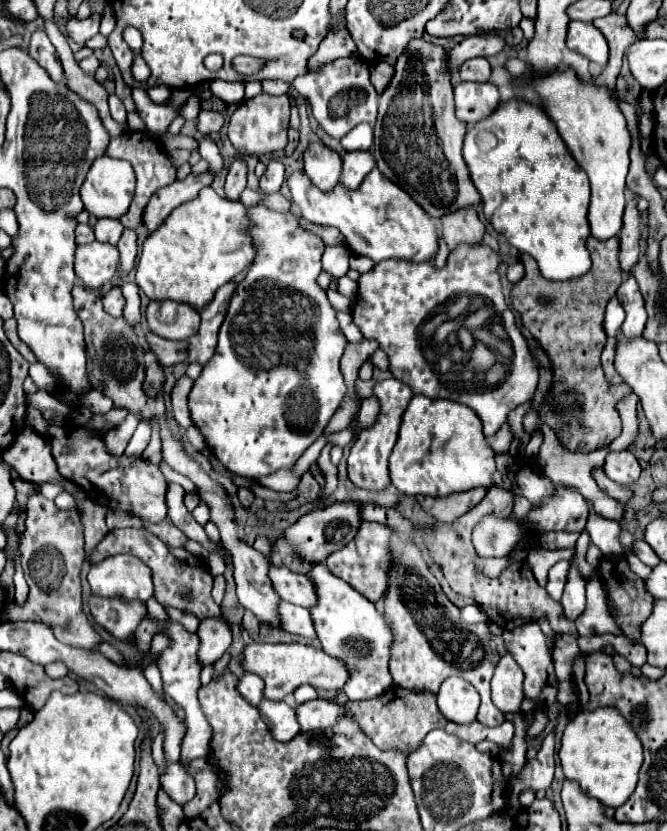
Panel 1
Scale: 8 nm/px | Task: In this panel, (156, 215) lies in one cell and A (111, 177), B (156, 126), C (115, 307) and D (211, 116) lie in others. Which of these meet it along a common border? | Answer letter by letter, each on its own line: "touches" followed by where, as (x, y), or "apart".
A: apart
B: apart
C: apart
D: apart

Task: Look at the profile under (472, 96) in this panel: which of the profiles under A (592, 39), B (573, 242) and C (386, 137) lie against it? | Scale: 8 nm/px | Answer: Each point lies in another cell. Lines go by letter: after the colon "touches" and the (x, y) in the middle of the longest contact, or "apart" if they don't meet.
A: apart
B: touches (486, 116)
C: touches (454, 107)

